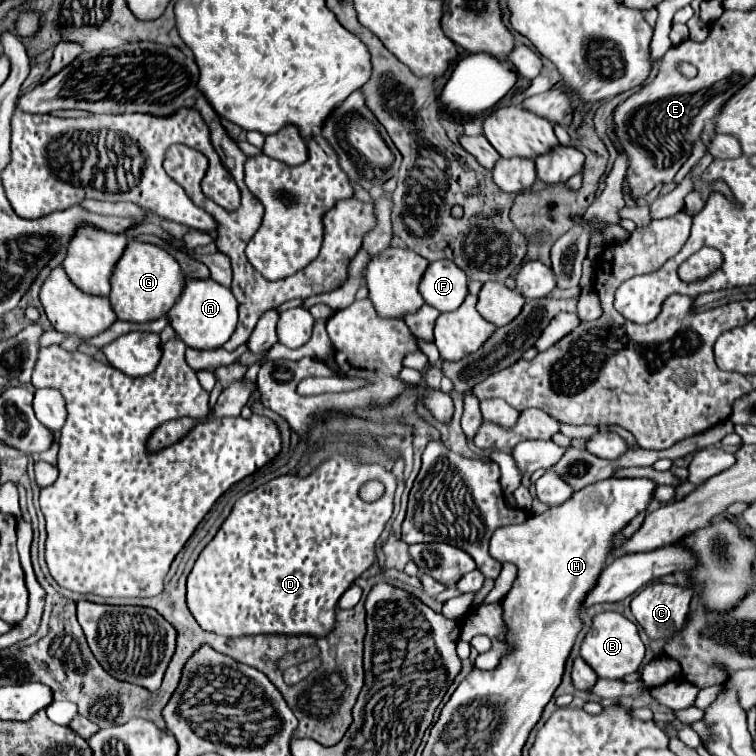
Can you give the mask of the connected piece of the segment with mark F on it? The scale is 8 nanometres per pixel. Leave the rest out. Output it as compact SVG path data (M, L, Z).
M451 259L431 261L421 277L419 293L427 305L441 313L455 311L467 297L467 275Z

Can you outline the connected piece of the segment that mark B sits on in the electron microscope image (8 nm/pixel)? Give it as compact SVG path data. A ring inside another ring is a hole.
M603 611L595 615L581 643L581 657L597 673L597 677L605 677L605 679L623 679L625 675L635 673L643 661L643 655L645 655L645 647L637 633L635 623L615 611Z

